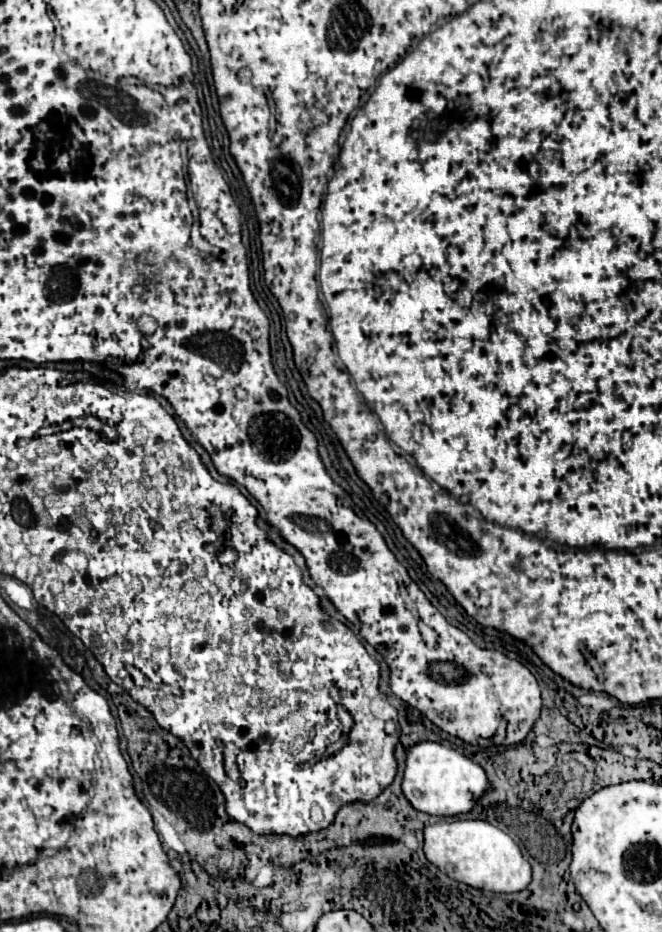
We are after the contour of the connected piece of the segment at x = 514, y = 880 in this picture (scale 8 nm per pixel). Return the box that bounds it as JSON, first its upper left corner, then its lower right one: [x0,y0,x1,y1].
[424,820,532,894]

